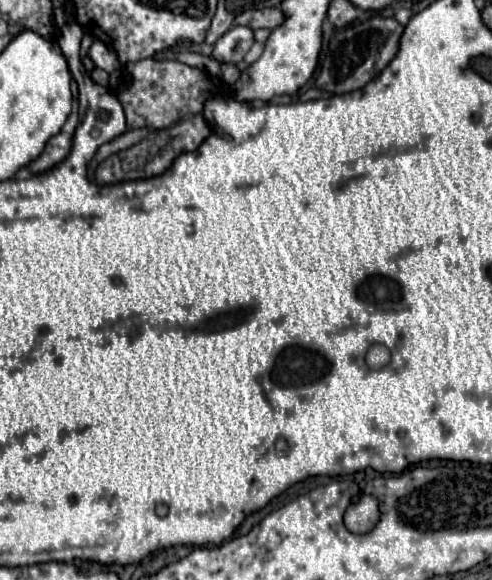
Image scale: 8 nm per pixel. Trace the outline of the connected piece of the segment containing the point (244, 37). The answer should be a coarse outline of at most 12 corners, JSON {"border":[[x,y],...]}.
{"border":[[233,25],[213,49],[219,63],[237,63],[255,43],[253,31]]}

